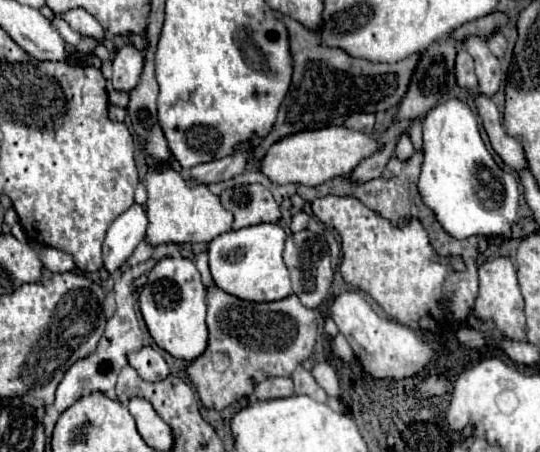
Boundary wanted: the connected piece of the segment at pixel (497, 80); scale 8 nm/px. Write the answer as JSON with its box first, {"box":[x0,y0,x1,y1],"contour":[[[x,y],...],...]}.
{"box":[463,37,503,97],"contour":[[[479,37],[465,39],[463,47],[475,59],[475,75],[479,79],[479,93],[493,97],[499,91],[499,85],[503,81],[499,59],[487,49],[485,39],[479,39]]]}

